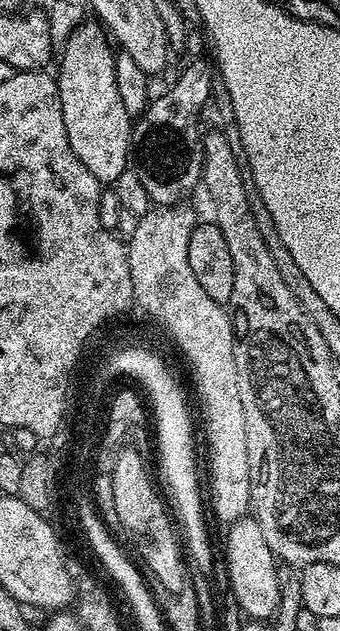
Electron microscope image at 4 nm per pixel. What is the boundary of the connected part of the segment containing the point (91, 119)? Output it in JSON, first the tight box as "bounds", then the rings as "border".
{"bounds":[55,22,131,185],"border":[[[92,22],[78,24],[64,42],[61,68],[55,71],[55,78],[63,105],[63,125],[67,125],[67,141],[71,141],[75,157],[91,169],[100,183],[113,185],[131,163],[131,117],[119,97],[114,44],[104,26]]]}

